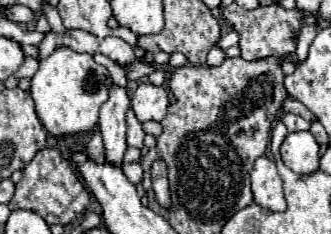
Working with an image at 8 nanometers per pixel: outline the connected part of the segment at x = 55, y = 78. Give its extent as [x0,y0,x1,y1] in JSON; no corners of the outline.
[30,46,112,136]

